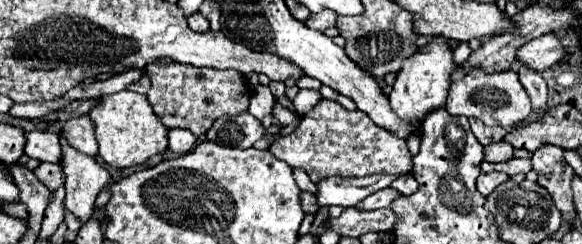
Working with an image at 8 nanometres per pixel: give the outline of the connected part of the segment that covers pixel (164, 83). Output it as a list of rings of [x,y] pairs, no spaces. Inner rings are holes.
[[[164,58],[148,64],[146,74],[152,82],[146,98],[152,104],[158,120],[166,128],[188,128],[196,136],[204,136],[212,128],[212,122],[220,116],[238,116],[240,112],[246,112],[250,96],[254,94],[254,88],[248,86],[236,70],[180,66],[178,62]]]

